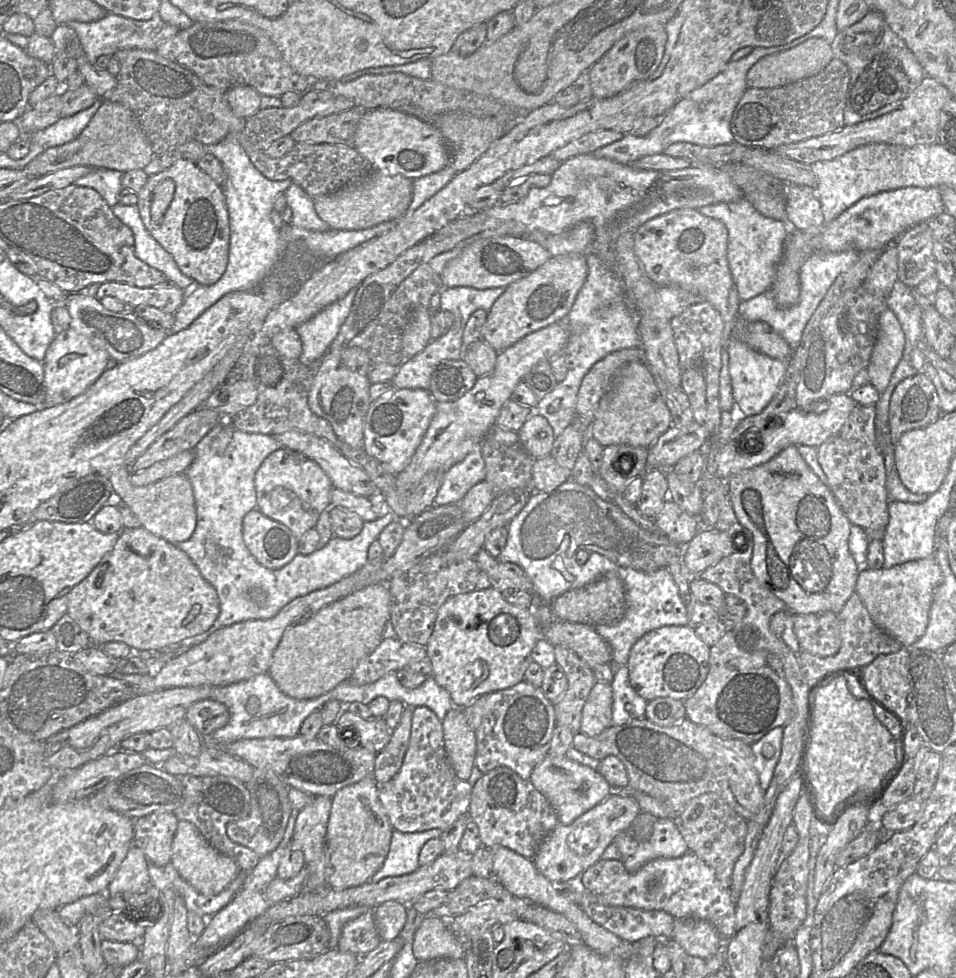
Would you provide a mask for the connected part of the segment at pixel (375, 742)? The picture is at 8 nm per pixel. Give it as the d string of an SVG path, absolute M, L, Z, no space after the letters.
M346 709L338 715L334 725L338 730L354 729L359 737L359 745L376 755L386 747L392 734L384 718L365 720Z

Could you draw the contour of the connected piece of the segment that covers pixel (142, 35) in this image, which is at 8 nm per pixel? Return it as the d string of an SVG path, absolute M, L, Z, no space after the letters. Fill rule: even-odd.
M108 13L104 18L88 23L70 21L66 25L78 35L88 61L94 65L101 55L113 56L117 51L124 49L141 49L155 51L156 48L175 35L179 29L164 22L160 14L155 14L150 20L133 20Z

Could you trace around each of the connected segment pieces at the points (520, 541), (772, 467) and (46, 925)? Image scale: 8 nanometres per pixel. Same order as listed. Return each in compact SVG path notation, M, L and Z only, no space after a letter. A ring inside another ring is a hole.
M572 479L567 480L560 486L558 486L556 489L554 489L551 492L533 492L524 508L510 521L510 523L507 525L508 527L508 537L505 544L505 547L499 554L499 556L496 558L500 562L510 562L517 564L520 566L526 575L529 577L533 584L533 590L535 595L538 597L537 599L537 607L533 608L532 610L535 613L535 616L538 619L539 625L541 628L545 628L549 626L552 622L555 621L562 621L558 620L550 607L551 602L561 594L565 593L568 590L574 589L574 588L580 588L583 586L586 586L599 577L607 574L607 573L614 573L616 574L624 583L625 586L625 600L626 600L626 610L623 618L615 625L596 625L594 626L597 633L609 644L611 649L611 665L614 667L614 678L611 683L612 687L612 693L613 693L613 702L612 702L612 719L611 719L611 725L613 726L621 726L628 722L630 722L633 719L642 719L645 718L645 709L648 701L646 701L644 698L639 696L634 688L631 686L629 681L629 670L627 666L627 662L629 659L629 653L632 648L632 646L646 633L660 628L662 626L685 626L690 625L689 618L687 616L687 601L683 600L682 597L679 594L679 589L676 585L676 583L673 580L673 577L671 573L666 568L667 565L675 558L678 558L679 560L682 560L682 551L684 546L680 546L678 544L675 544L671 542L664 534L661 535L651 535L649 532L645 531L641 527L639 527L632 519L630 519L613 501L608 501L600 498L598 495L595 494L595 492L592 490L590 486L583 486L576 482L574 482ZM586 550L590 552L590 556L586 563L583 565L579 565L576 561L576 555L579 551Z
M789 446L782 450L765 464L742 470L728 478L729 500L739 523L748 529L752 535L753 552L751 557L751 570L759 583L769 592L781 599L786 610L792 614L809 614L831 611L838 613L844 607L847 600L855 592L858 579L857 565L849 551L848 539L851 522L841 510L828 485L823 484L806 464L799 453L797 446Z
M37 910L32 920L53 943L58 957L79 945L79 929L77 931L76 926L67 925L58 910Z

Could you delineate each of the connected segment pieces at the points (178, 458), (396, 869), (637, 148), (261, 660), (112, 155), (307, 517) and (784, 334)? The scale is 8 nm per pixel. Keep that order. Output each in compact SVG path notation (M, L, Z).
M194 449L183 451L171 458L157 462L147 469L130 475L134 486L146 486L169 476L185 473L195 457Z
M439 829L403 833L393 830L389 852L381 868L369 879L378 882L387 877L402 876L417 870L419 853L423 845L443 833Z
M783 46L758 47L738 61L730 60L724 70L690 92L660 117L659 124L647 135L637 136L627 133L622 139L603 146L592 154L622 164L632 164L641 157L662 153L668 146L677 142L688 142L706 147L733 143L730 122L736 105L748 88L746 76L749 69L762 57L779 53L778 51L781 50Z
M384 559L367 561L364 566L339 582L292 600L270 619L248 620L212 630L204 641L153 670L154 685L157 690L202 685L219 687L267 673L272 655L289 626L303 621L325 606L369 585L388 584L389 581L371 581L370 579L370 574L381 568Z
M108 98L101 99L100 107L77 138L46 149L22 169L32 177L74 166L110 169L121 173L142 170L155 154L138 120L131 110L123 104Z
M280 448L269 454L261 463L254 477L256 503L263 515L285 525L299 540L306 531L314 528L320 513L330 508L330 492L333 489L329 477L313 460L288 448Z
M846 250L838 253L817 251L813 253L801 266L799 271L800 295L798 302L788 308L781 309L777 306L771 289L763 294L750 299L741 301L739 305L739 320L748 322L764 322L779 334L795 351L800 345L800 341L809 320L824 299L829 288L833 285L837 277L846 272L857 260L859 252Z

